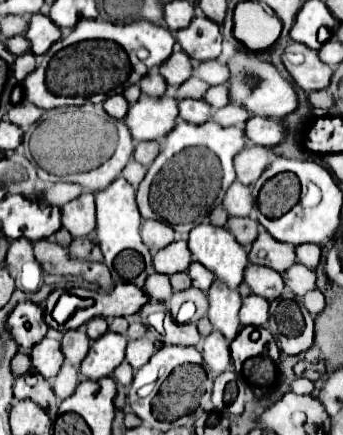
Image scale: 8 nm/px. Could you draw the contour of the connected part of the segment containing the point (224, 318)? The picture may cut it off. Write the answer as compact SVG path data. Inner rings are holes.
M213 281L211 289L207 291L207 299L209 299L209 321L211 325L221 331L229 341L235 339L235 335L239 333L239 309L241 309L241 295L237 291L227 289L227 285L223 281Z

